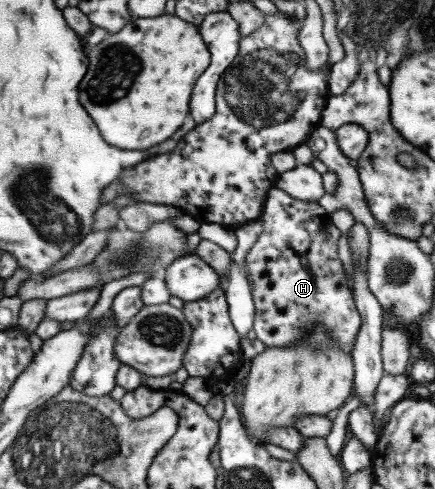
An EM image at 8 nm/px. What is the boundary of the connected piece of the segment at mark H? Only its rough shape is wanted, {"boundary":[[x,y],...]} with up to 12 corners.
{"boundary":[[271,190],[248,254],[255,335],[316,325],[350,353],[360,326],[315,199]]}

